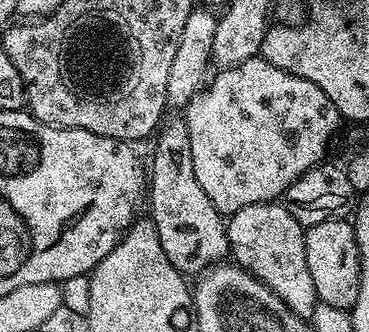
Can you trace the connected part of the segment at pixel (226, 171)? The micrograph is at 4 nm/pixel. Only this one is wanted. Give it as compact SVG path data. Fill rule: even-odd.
M262 55L245 59L231 69L219 69L205 88L189 102L185 120L189 127L189 151L193 151L193 175L201 183L201 191L209 195L213 207L221 215L241 211L241 207L275 203L305 171L320 164L341 126L333 99L309 83L281 67L273 67Z

